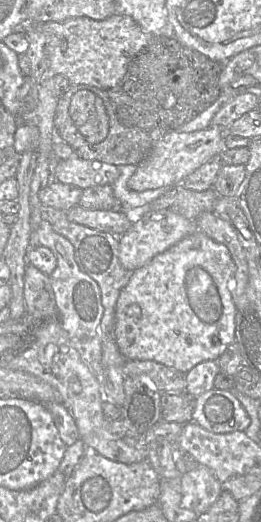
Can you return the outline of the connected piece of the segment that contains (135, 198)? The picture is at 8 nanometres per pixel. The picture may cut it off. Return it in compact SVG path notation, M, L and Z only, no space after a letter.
M119 165L118 168L119 176L111 186L115 197L120 203L120 209L130 213L131 216L138 216L139 213L147 209L154 200L168 190L168 187L145 190L143 192L130 190L127 183L136 171L137 165Z

